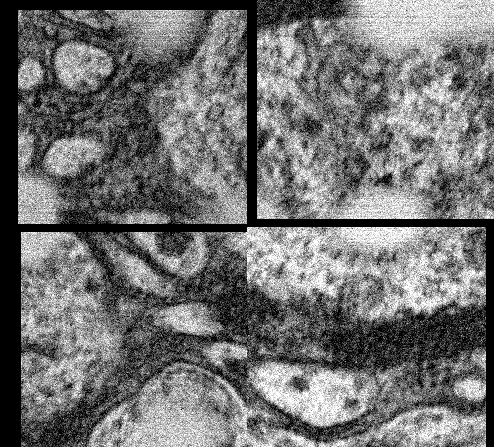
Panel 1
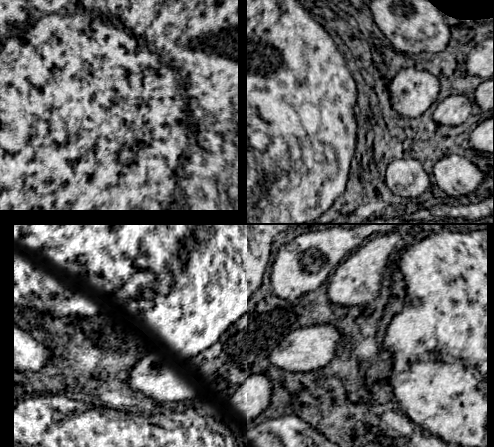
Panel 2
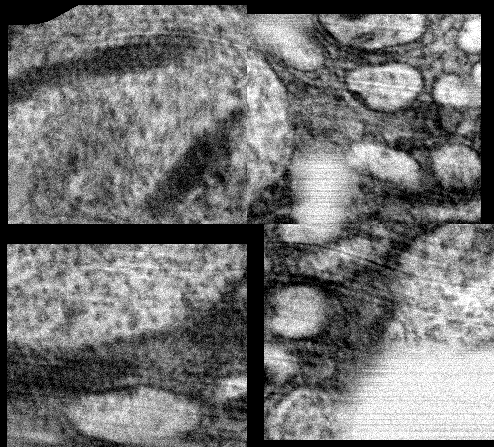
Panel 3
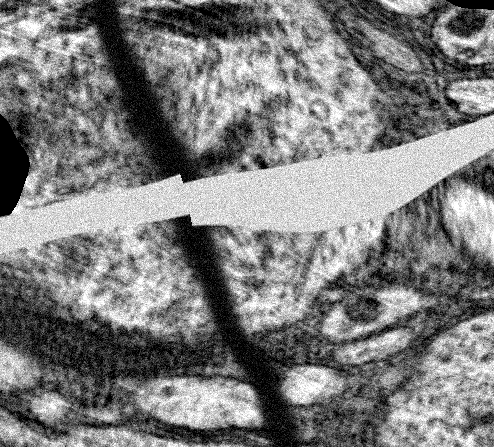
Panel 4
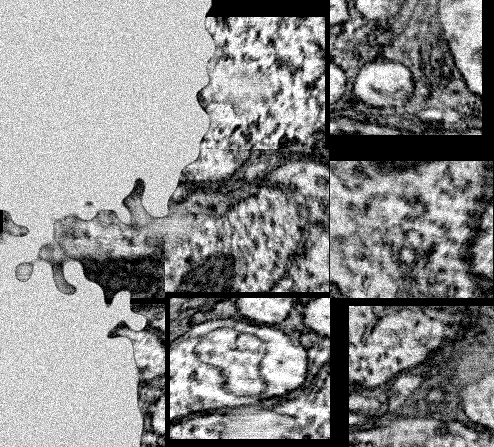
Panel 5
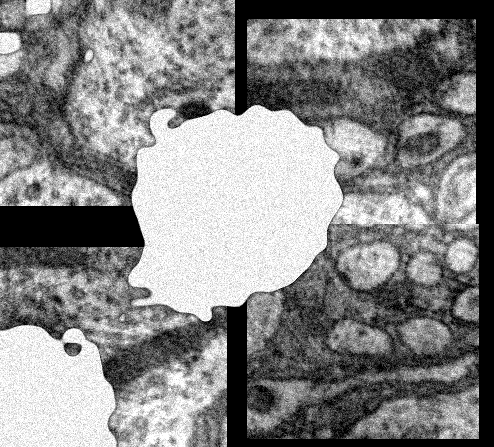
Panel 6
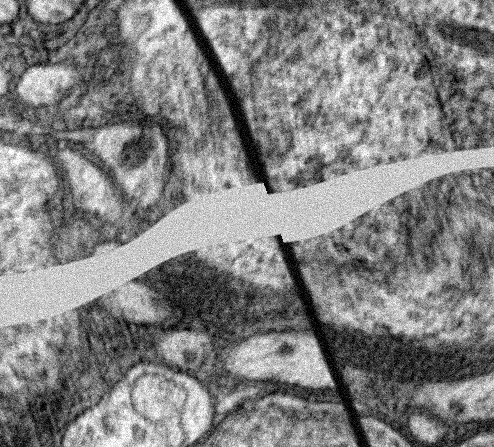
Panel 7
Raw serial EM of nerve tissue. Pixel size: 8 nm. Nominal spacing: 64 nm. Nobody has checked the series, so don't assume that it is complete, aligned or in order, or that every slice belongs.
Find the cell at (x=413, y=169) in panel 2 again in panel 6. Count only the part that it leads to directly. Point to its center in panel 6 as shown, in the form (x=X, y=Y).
(x=348, y=337)

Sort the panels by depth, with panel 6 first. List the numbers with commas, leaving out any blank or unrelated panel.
6, 3, 4, 1, 7, 5, 2

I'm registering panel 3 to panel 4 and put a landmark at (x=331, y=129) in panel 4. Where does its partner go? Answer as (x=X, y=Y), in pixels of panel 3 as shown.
(x=256, y=147)

